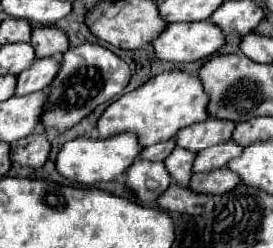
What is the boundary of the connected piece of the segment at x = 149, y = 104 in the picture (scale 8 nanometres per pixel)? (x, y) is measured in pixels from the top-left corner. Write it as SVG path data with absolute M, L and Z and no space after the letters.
M166 71L152 77L142 87L122 95L118 101L110 103L102 117L98 119L98 139L108 139L118 133L138 135L140 147L148 147L154 143L162 143L172 139L180 129L190 127L198 121L206 121L206 103L208 95L202 89L202 83L196 75L182 71Z

